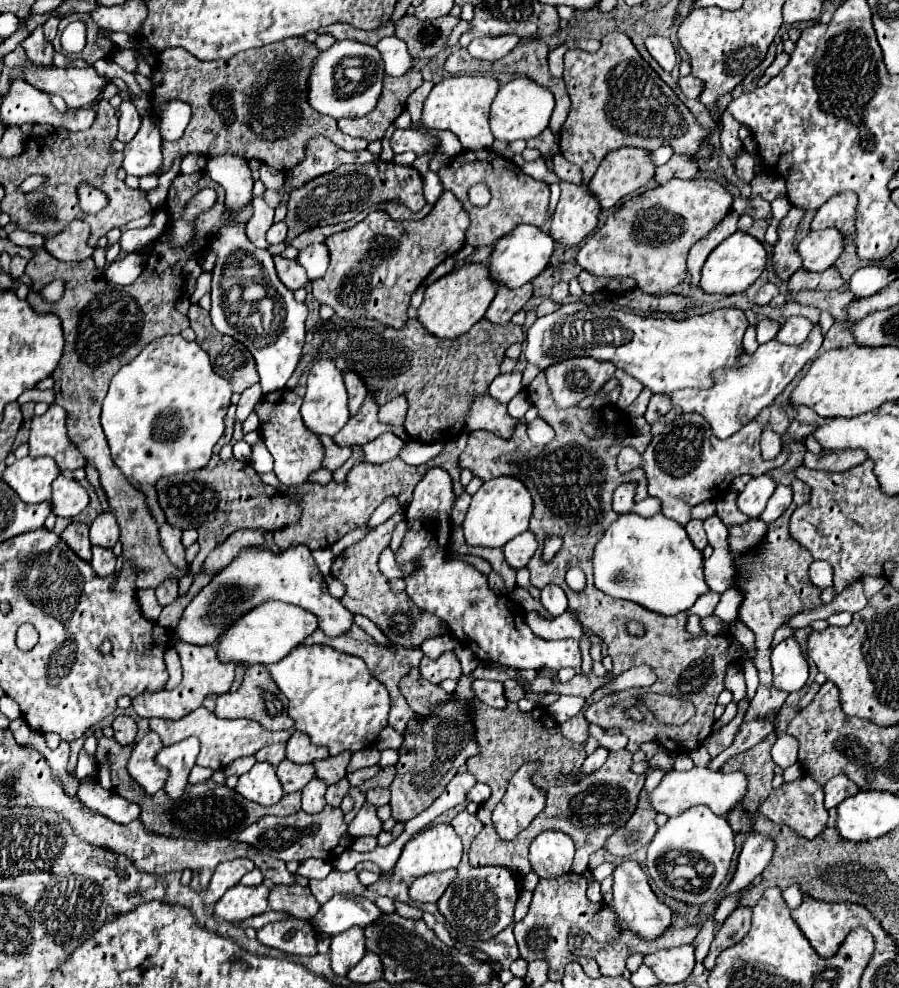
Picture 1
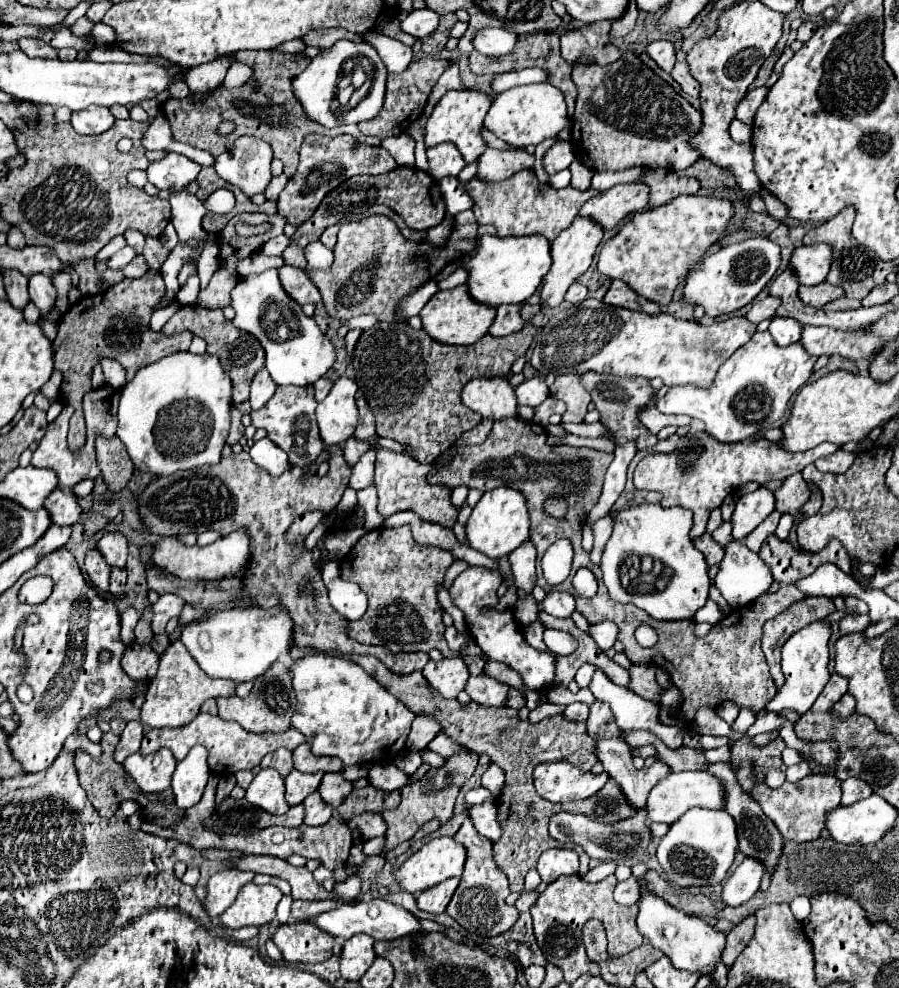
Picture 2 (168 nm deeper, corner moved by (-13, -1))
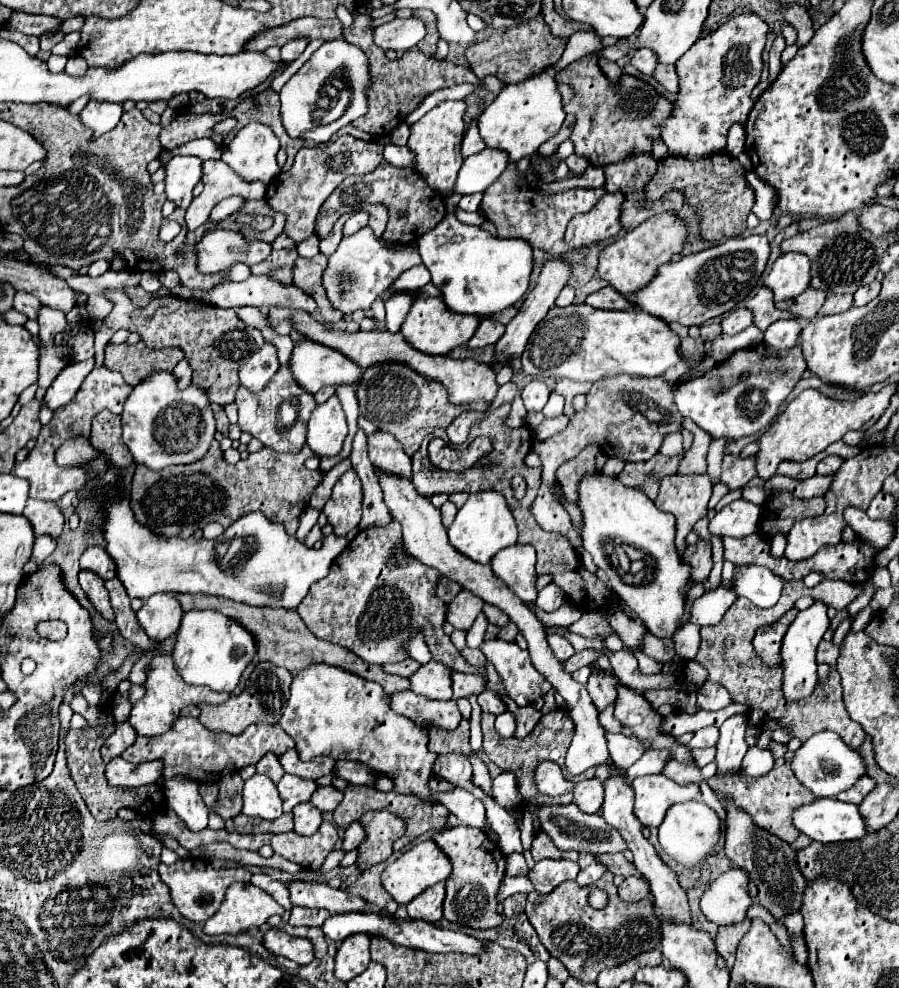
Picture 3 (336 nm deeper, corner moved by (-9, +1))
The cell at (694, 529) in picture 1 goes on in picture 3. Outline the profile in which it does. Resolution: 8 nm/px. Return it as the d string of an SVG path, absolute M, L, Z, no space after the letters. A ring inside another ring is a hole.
M697 541L695 545L689 545L683 553L683 559L691 565L691 581L705 581L709 577L711 567L713 567L711 543Z

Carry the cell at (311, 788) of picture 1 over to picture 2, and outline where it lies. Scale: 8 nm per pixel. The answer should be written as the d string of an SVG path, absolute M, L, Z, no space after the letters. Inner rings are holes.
M315 791L315 793L311 793L305 801L303 801L303 805L305 805L305 825L311 825L311 827L317 827L317 825L323 825L323 823L327 823L329 819L331 819L331 815L333 815L333 809L327 805L327 803L323 803L323 799L321 799L321 795Z

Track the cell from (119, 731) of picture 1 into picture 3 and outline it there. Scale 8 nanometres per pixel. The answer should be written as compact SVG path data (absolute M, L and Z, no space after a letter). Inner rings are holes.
M125 721L125 723L117 723L115 725L115 733L103 743L101 747L101 757L105 763L109 763L111 759L115 759L117 755L121 755L129 745L135 743L137 733L133 731L133 727Z

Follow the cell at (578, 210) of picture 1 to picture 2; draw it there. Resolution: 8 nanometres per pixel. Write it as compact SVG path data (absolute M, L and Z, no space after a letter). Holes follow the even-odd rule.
M577 217L569 229L559 233L559 237L551 243L551 261L553 263L551 263L551 269L545 275L545 281L541 287L541 307L557 307L563 301L571 283L577 281L589 269L595 249L601 243L601 239L603 239L603 229L597 223L593 223L591 219L583 219L583 217Z

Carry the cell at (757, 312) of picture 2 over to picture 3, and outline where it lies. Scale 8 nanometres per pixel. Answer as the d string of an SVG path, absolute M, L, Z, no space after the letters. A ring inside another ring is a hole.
M737 307L731 313L727 313L727 317L721 321L723 333L727 335L737 335L743 329L747 329L749 325L753 325L753 313L747 307Z

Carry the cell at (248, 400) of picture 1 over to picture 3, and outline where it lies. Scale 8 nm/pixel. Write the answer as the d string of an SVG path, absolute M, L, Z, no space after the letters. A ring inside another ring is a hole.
M267 343L245 365L241 365L239 369L241 385L255 395L261 389L265 389L265 385L271 381L277 369L279 369L277 349L271 343Z

